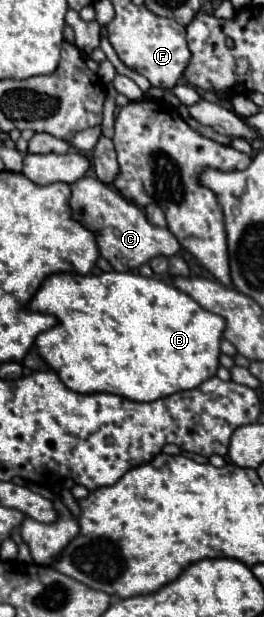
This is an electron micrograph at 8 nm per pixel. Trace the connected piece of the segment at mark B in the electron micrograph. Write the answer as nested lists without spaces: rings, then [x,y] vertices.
[[[106,272],[102,276],[52,274],[44,280],[28,308],[60,320],[58,326],[36,338],[36,348],[60,380],[80,394],[108,392],[132,402],[154,402],[200,386],[212,378],[220,366],[220,342],[226,320],[204,310],[188,294],[172,284],[168,286],[160,278],[146,278],[132,272]]]

